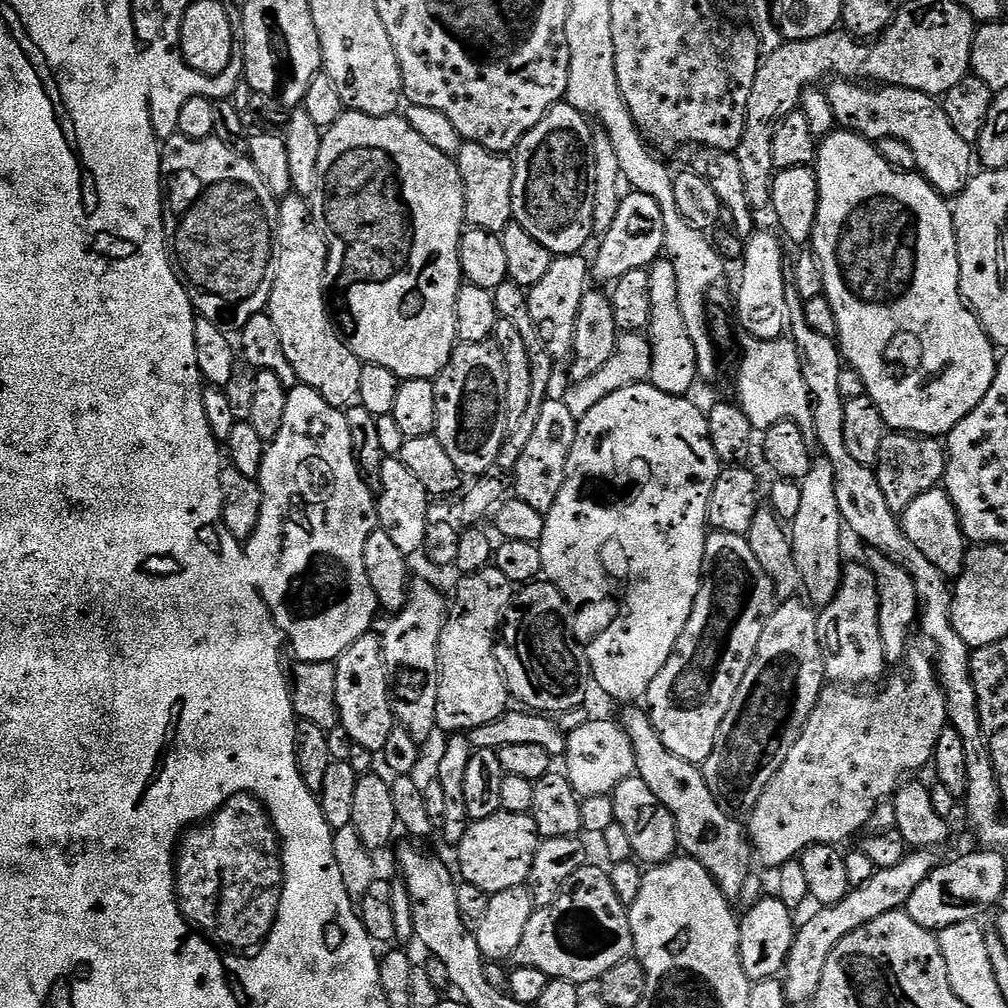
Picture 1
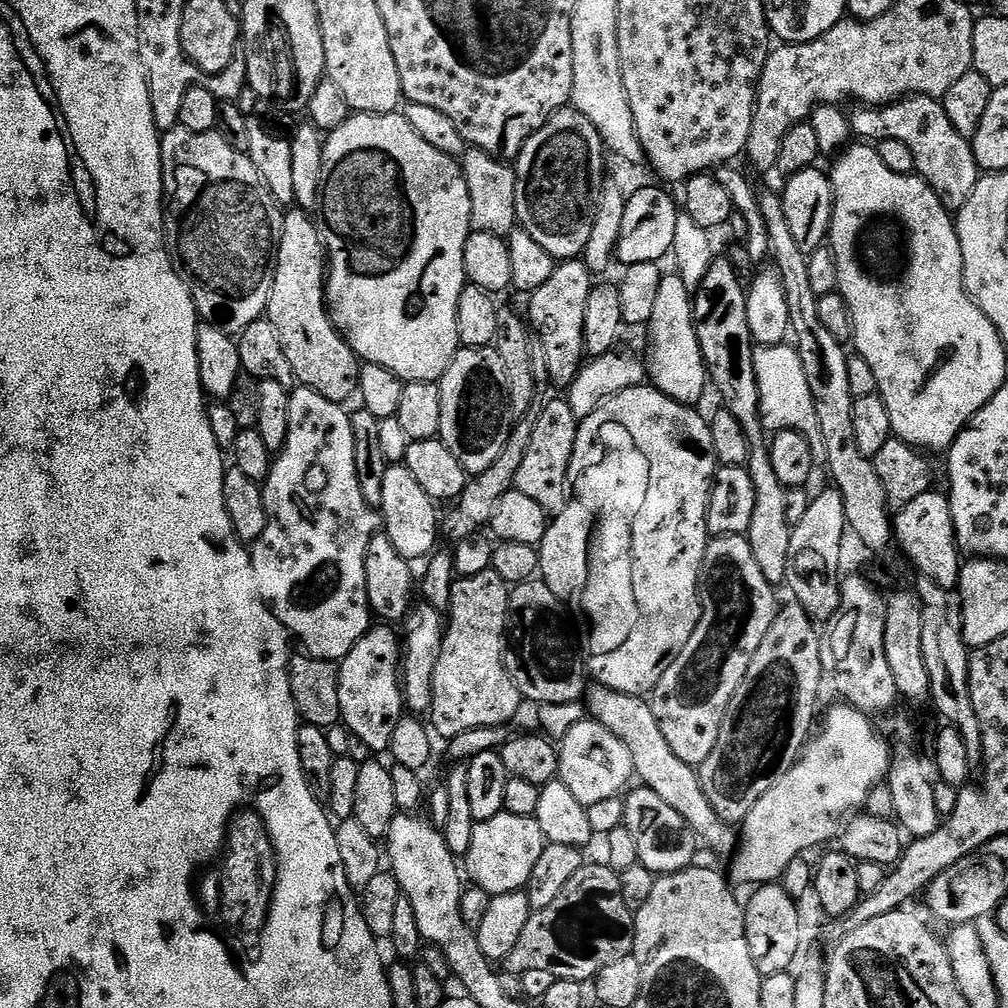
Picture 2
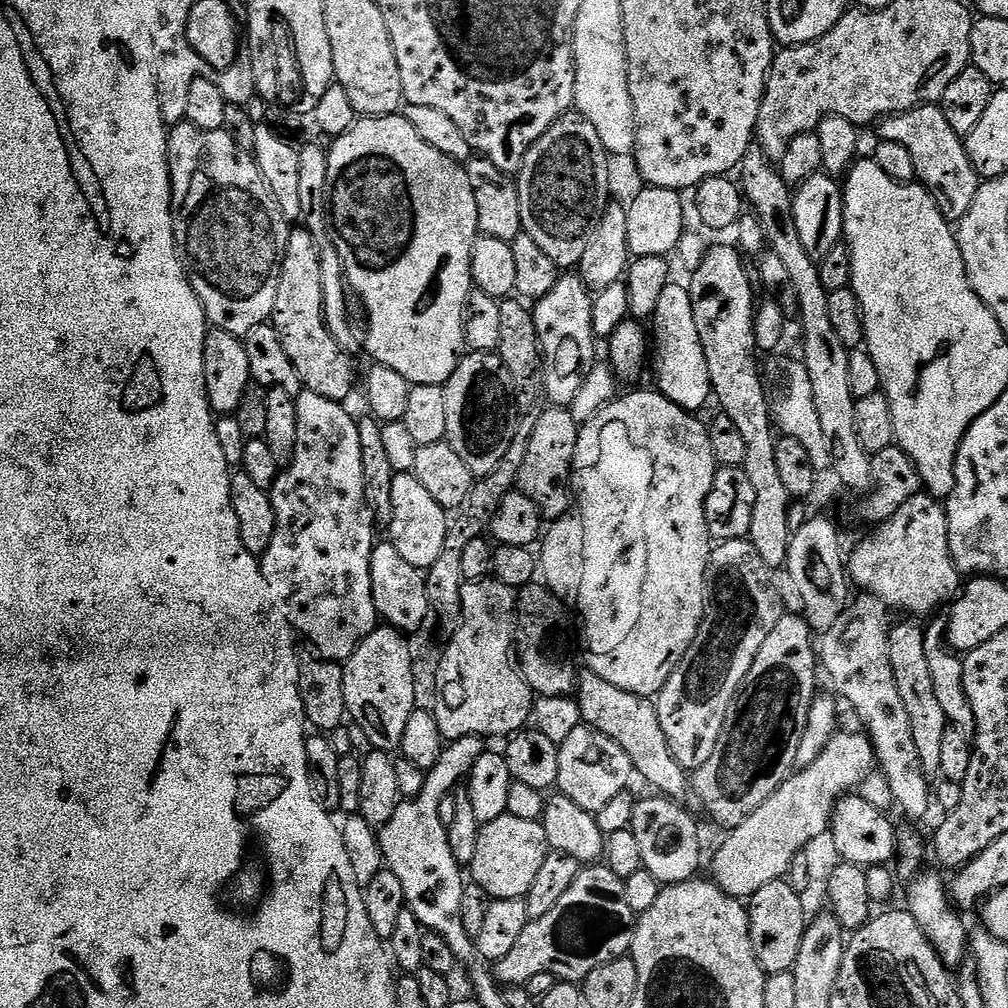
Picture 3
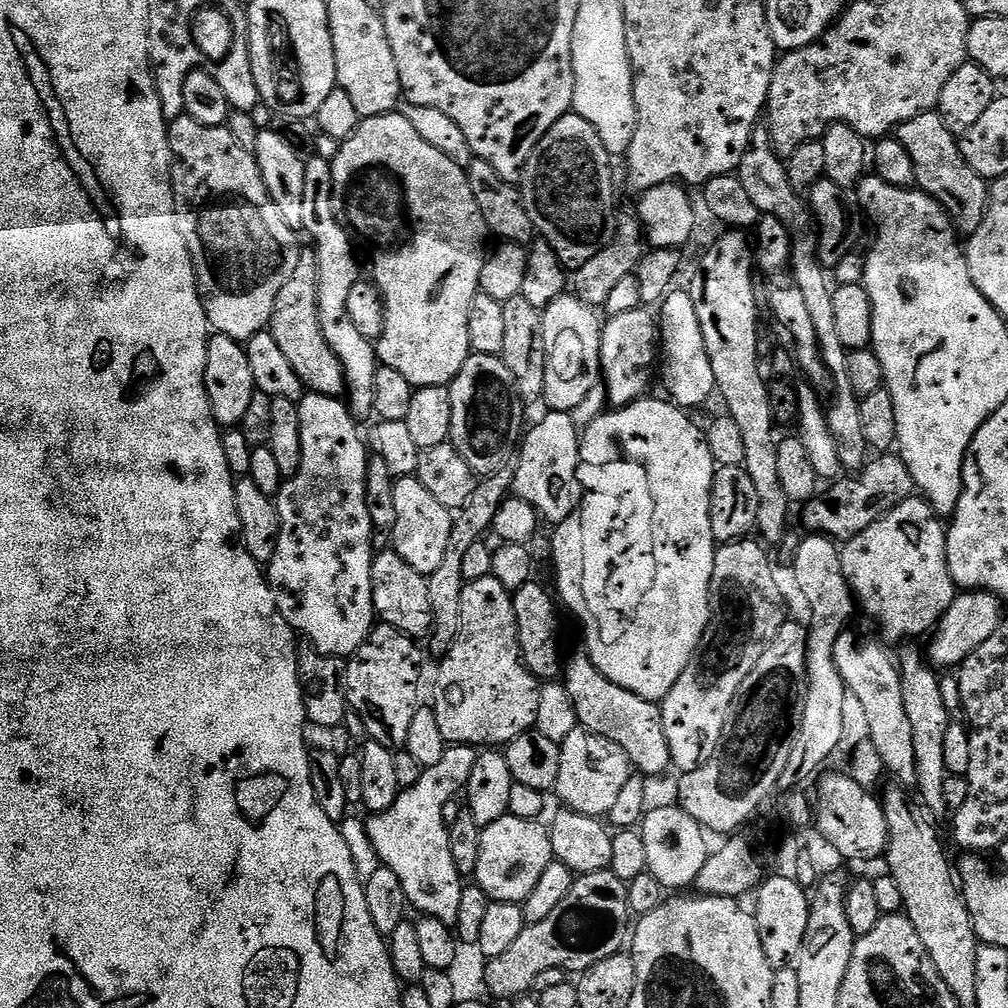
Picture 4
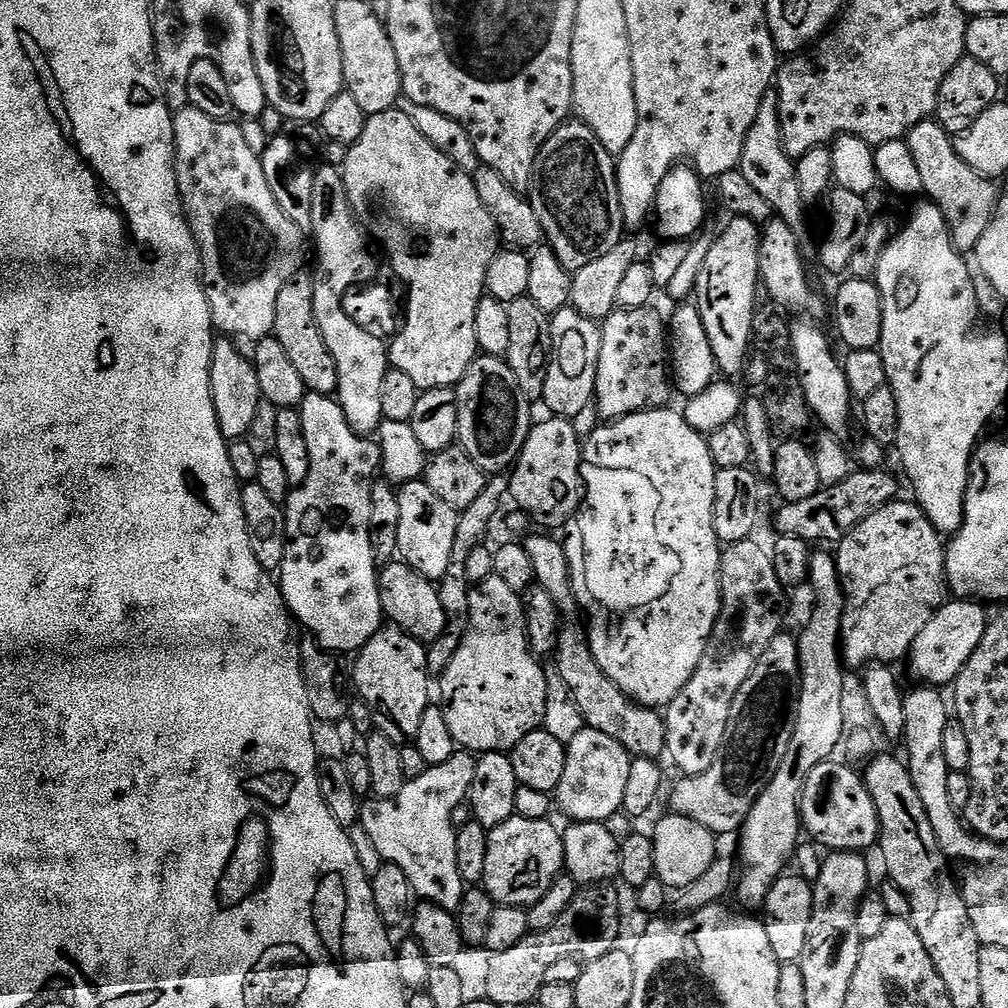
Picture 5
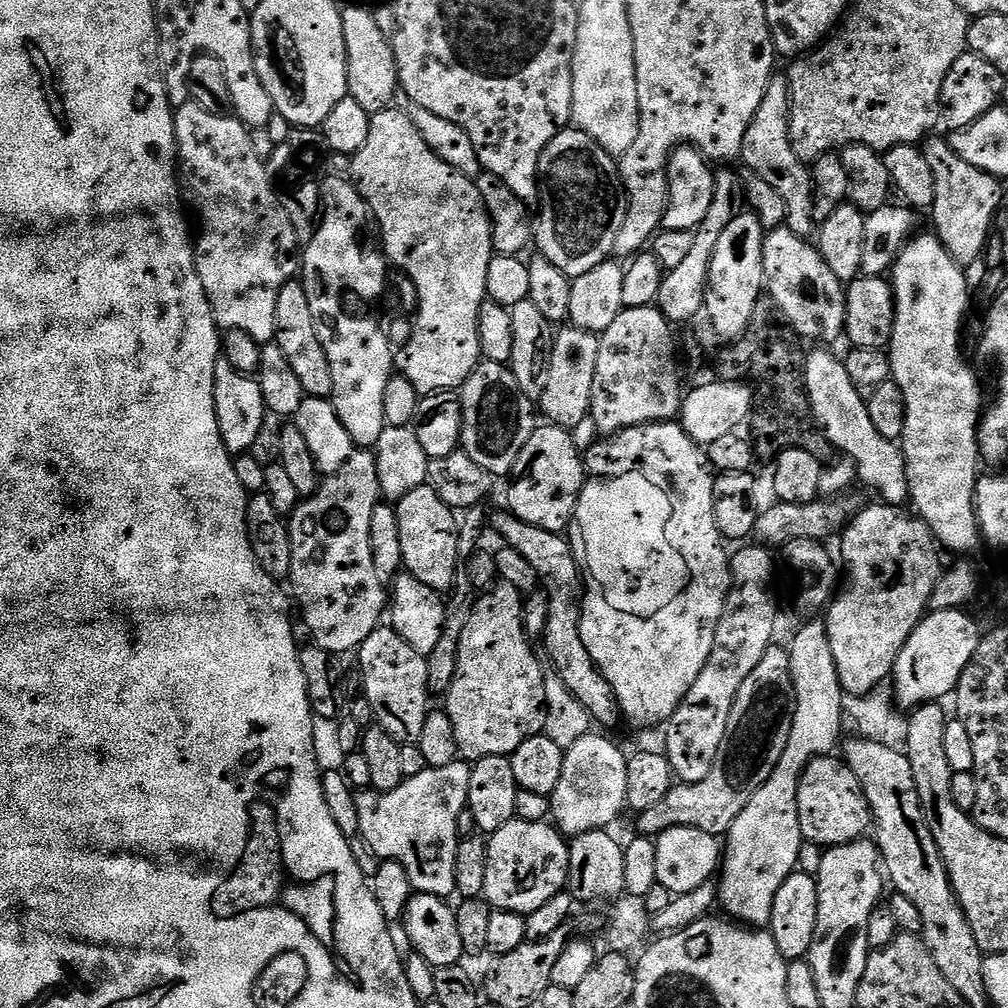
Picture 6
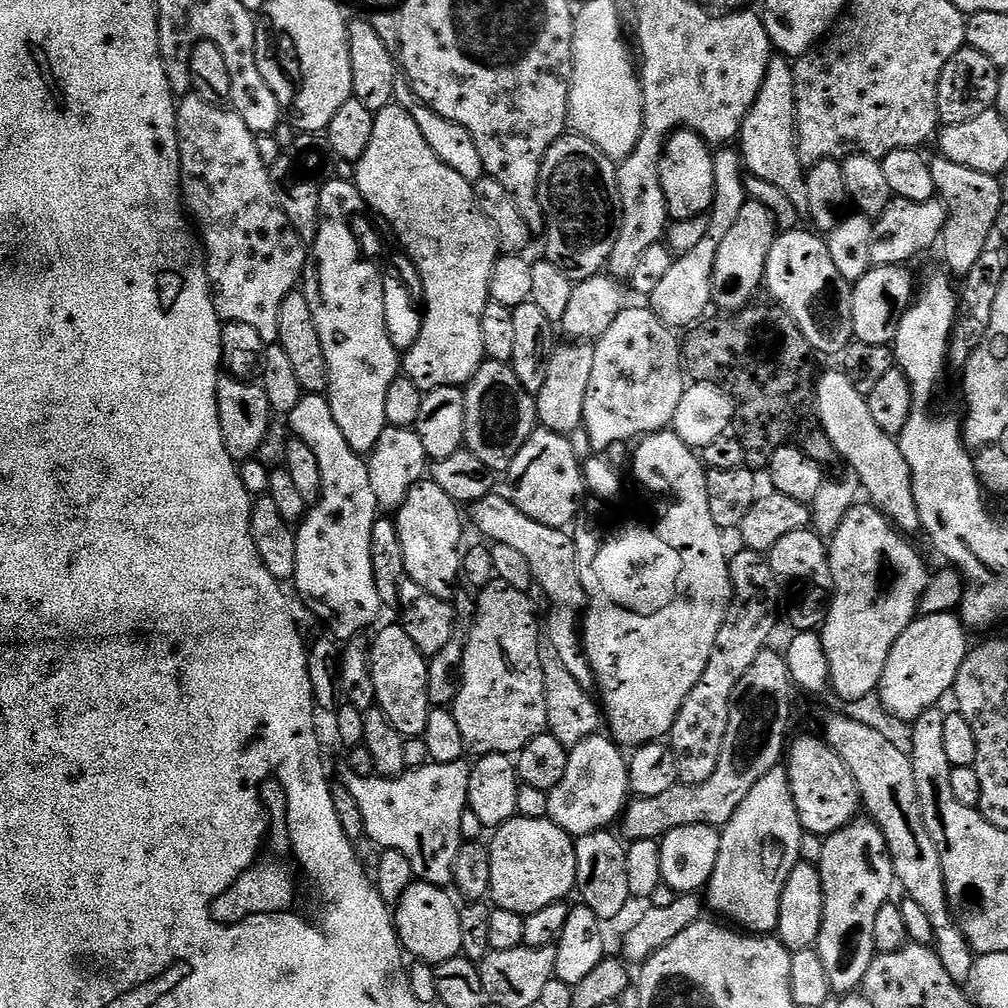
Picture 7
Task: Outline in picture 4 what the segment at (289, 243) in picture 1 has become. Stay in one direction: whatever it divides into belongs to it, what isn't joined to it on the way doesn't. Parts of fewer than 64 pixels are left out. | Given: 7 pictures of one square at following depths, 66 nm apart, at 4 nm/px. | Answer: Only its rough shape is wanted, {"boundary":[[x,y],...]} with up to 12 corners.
{"boundary":[[311,251],[278,290],[270,330],[308,392],[345,395],[318,322]]}

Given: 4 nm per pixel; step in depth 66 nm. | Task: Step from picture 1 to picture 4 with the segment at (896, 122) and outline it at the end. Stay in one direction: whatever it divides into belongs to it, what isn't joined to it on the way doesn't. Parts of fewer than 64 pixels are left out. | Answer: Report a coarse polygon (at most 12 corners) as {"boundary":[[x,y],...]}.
{"boundary":[[933,110],[894,136],[914,158],[916,188],[961,233],[988,206],[958,137]]}

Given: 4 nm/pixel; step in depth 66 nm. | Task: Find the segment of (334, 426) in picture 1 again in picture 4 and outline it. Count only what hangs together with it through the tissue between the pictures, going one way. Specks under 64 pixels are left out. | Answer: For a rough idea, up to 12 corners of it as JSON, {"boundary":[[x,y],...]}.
{"boundary":[[334,396],[300,405],[266,584],[311,647],[377,619],[370,448]]}

